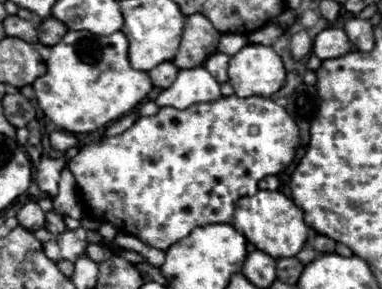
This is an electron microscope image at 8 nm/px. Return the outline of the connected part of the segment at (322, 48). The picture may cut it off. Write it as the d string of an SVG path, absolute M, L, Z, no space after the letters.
M325 28L323 32L317 34L313 42L313 54L321 60L345 56L347 52L351 52L351 48L353 44L349 42L345 30L341 28Z

